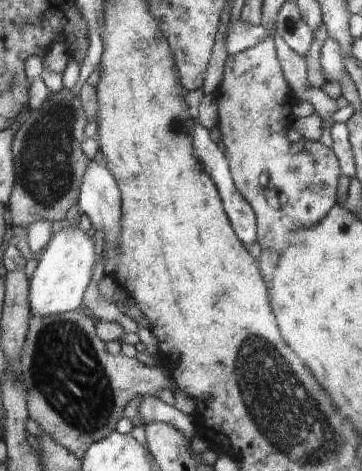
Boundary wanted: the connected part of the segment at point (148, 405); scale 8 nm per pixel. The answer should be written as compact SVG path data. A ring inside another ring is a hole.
M149 394L141 396L137 413L135 422L144 427L147 427L151 422L163 422L176 426L185 437L189 437L189 447L191 447L191 438L195 435L195 420L193 416L188 416L174 406L166 404L160 398Z

